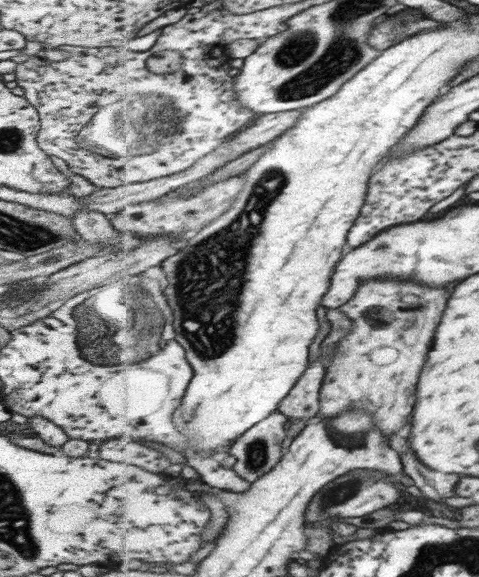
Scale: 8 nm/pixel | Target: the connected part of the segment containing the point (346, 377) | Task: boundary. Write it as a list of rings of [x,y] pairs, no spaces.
[[[392,277],[366,279],[356,297],[339,309],[353,321],[355,329],[341,341],[339,353],[343,357],[334,359],[327,369],[320,391],[321,420],[351,408],[363,408],[374,415],[387,443],[391,435],[402,435],[417,401],[415,391],[421,369],[449,297],[447,287],[427,289],[426,284]]]

